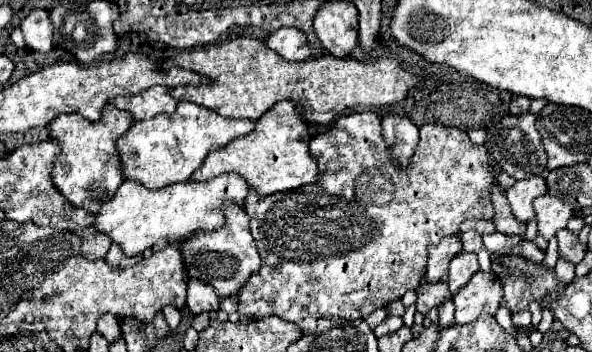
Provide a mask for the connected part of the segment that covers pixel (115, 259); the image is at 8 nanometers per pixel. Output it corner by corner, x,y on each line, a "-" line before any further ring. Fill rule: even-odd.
112,243
108,253
106,253
106,257
104,257
104,261
106,261
108,265
112,265
112,267
127,268
136,264
137,259
126,257
124,251
120,249
120,245

